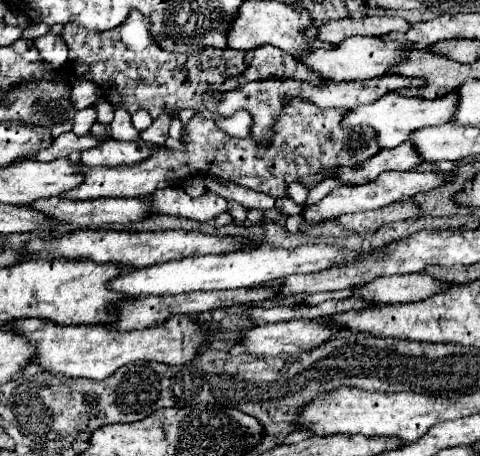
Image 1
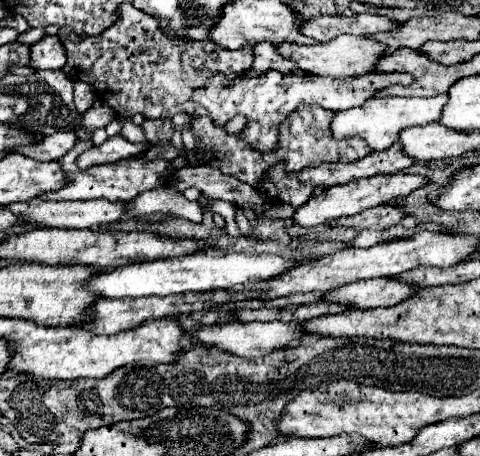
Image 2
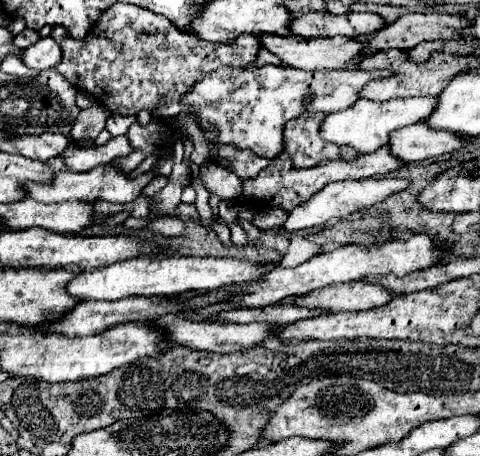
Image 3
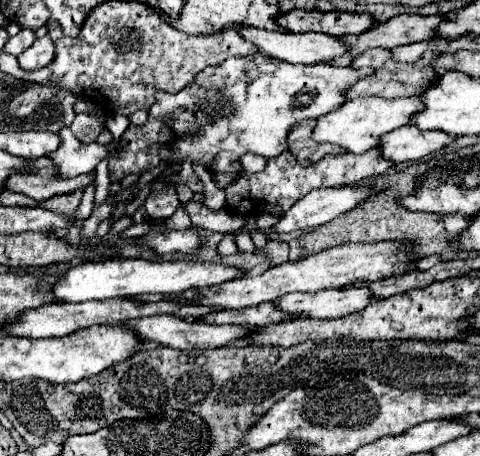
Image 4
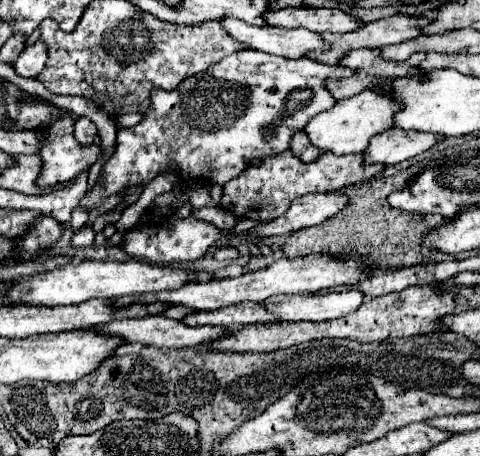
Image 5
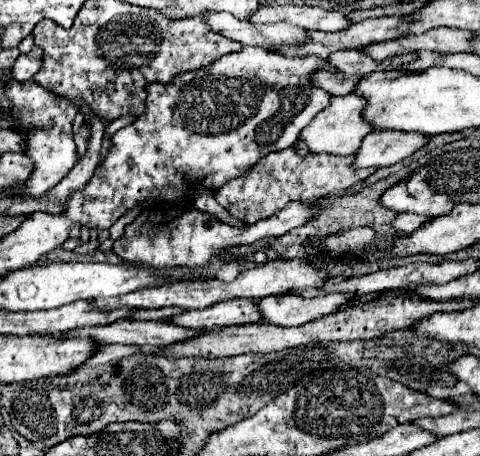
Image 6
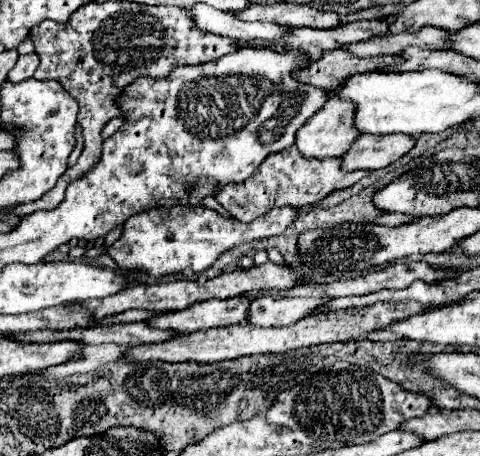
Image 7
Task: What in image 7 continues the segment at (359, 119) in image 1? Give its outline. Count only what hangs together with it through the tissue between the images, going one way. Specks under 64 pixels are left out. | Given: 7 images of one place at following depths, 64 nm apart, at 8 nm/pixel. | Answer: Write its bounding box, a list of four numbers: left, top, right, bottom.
[296,96,360,158]

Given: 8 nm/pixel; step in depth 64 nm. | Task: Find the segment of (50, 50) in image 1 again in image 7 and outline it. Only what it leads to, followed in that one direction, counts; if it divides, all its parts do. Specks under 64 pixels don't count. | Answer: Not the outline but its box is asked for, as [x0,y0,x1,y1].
[8,52,38,82]

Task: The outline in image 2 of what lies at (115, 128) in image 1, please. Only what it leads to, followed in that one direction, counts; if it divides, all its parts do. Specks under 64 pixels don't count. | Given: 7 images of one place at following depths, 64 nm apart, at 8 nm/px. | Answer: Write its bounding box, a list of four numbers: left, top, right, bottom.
[120,118,146,142]

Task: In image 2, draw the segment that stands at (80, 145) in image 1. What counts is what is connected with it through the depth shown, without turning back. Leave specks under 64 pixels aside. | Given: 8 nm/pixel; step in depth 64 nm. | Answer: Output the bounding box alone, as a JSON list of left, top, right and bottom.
[18,132,78,162]

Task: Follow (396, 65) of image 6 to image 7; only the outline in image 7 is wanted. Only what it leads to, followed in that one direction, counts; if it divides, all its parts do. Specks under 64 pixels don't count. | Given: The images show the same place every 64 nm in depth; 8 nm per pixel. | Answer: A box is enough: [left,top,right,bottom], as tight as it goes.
[292,48,400,92]

